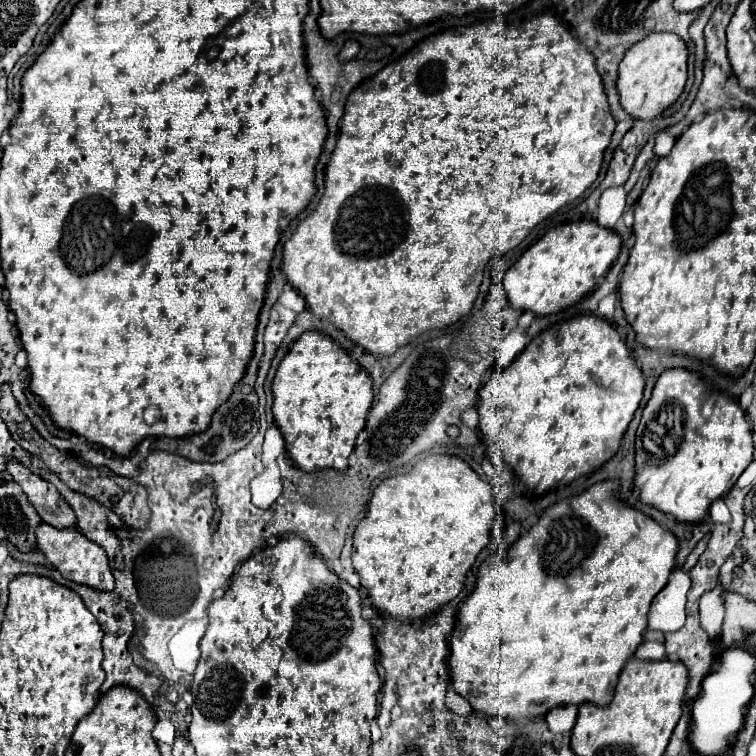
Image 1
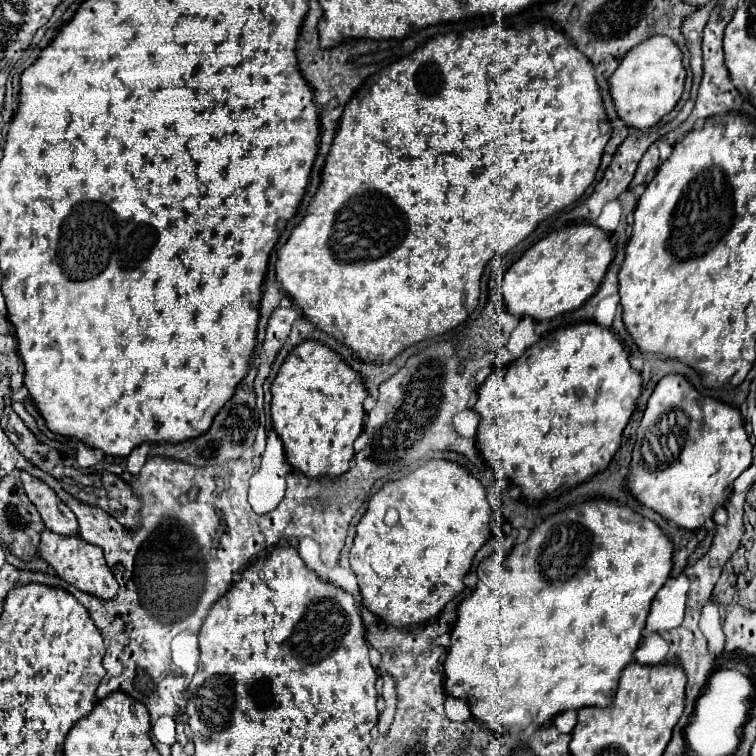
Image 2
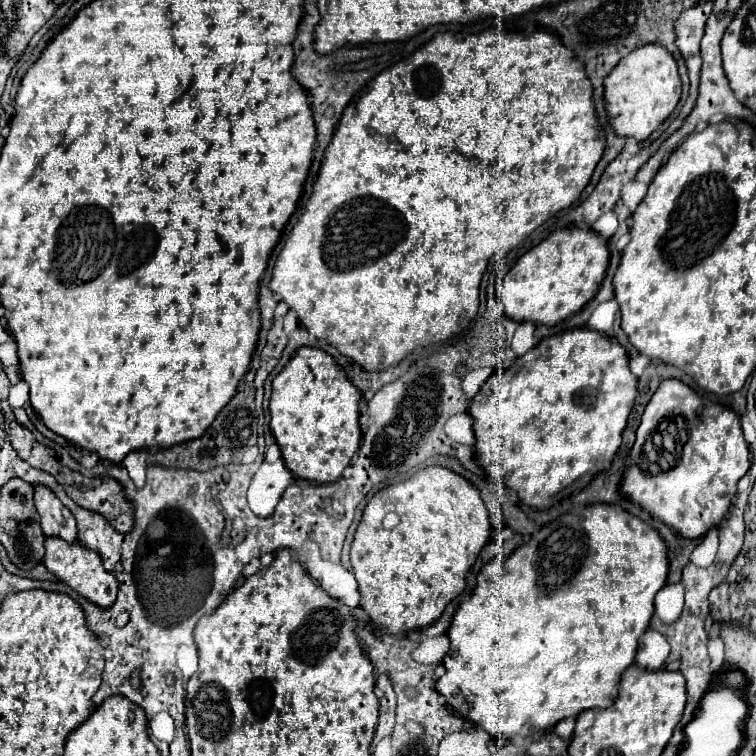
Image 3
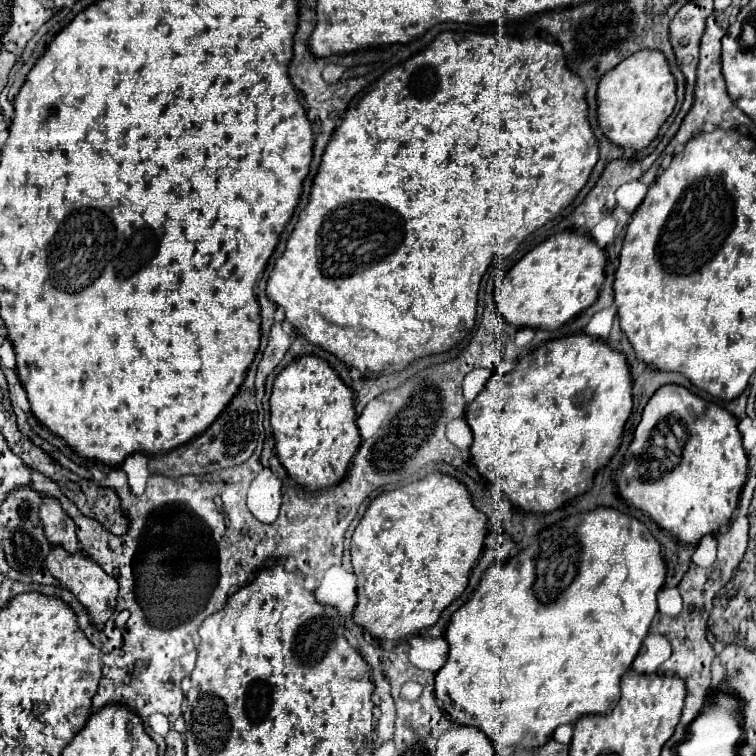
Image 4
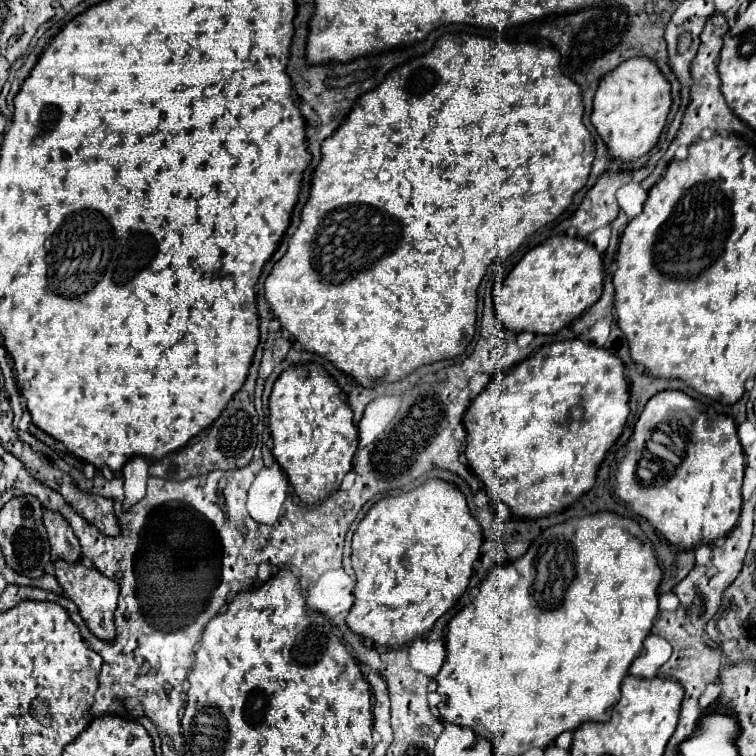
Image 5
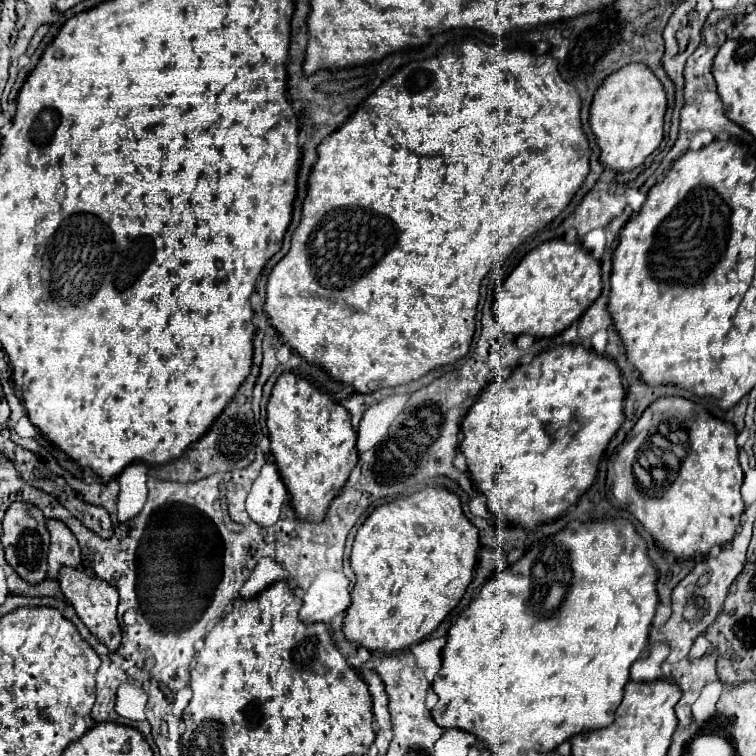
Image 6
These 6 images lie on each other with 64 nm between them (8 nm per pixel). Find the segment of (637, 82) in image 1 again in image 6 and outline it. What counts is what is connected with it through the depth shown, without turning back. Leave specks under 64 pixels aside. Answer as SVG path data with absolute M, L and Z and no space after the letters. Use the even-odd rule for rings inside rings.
M626 64L606 76L590 108L590 128L602 150L600 162L604 168L632 170L640 166L662 142L666 106L664 86L646 64Z

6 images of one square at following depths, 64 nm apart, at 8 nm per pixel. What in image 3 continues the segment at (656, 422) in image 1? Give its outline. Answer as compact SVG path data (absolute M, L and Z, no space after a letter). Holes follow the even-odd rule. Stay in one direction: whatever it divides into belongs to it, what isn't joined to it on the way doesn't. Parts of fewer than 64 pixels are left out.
M678 378L664 380L648 402L642 422L636 432L636 444L630 450L626 472L622 478L622 490L634 502L638 502L652 516L664 524L674 526L684 538L698 538L708 528L716 526L726 514L736 494L736 482L750 468L748 444L740 426L740 416L720 404L706 406L700 396Z

